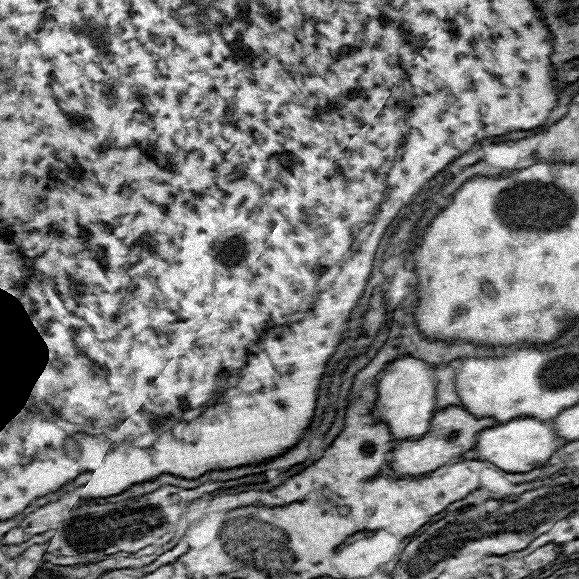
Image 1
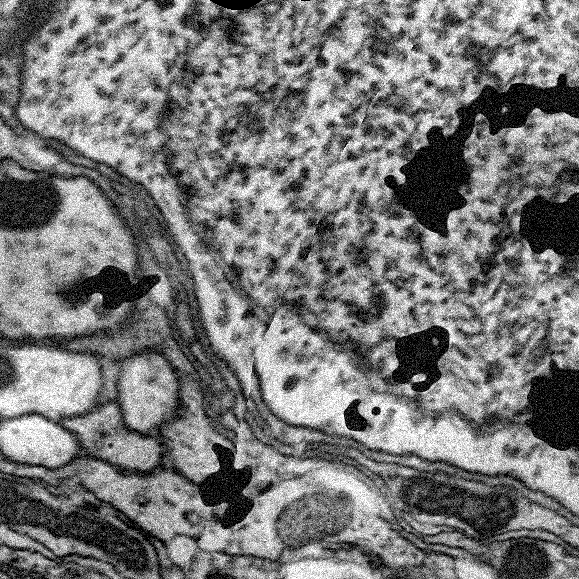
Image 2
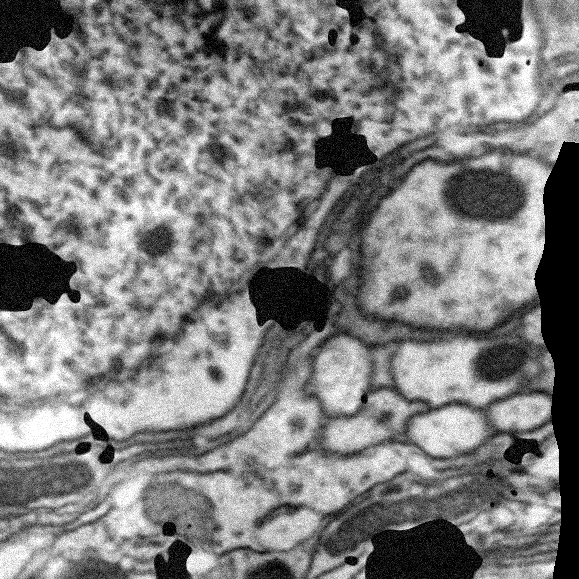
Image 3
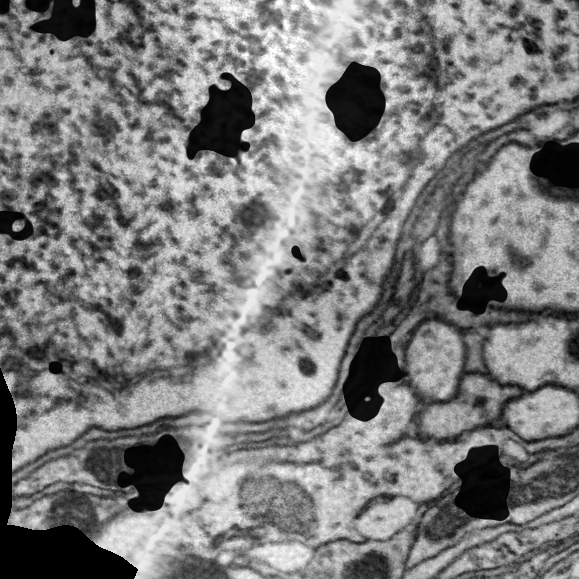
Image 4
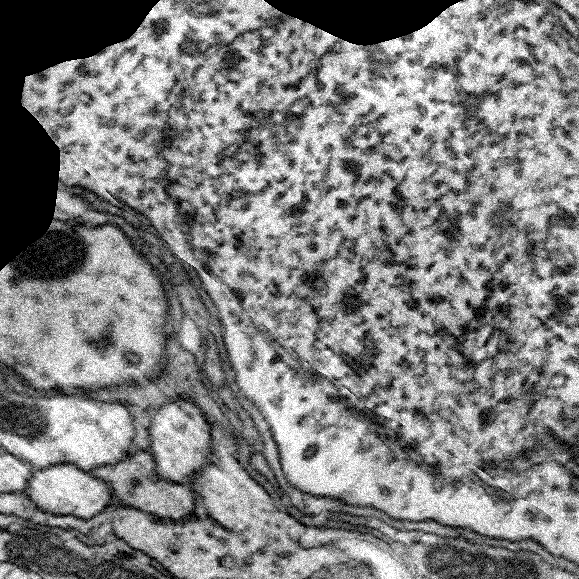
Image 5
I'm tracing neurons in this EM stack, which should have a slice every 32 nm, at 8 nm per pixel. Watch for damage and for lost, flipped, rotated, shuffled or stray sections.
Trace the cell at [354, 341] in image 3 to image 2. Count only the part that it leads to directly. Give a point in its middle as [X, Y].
[148, 387]

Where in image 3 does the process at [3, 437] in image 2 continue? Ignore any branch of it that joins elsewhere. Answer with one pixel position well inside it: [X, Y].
[450, 432]

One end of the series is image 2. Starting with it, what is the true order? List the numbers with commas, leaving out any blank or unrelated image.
2, 5, 4, 3, 1

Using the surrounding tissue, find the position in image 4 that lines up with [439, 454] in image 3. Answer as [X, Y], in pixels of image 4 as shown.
[533, 437]

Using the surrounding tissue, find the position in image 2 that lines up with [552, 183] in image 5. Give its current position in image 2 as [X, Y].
[563, 138]

